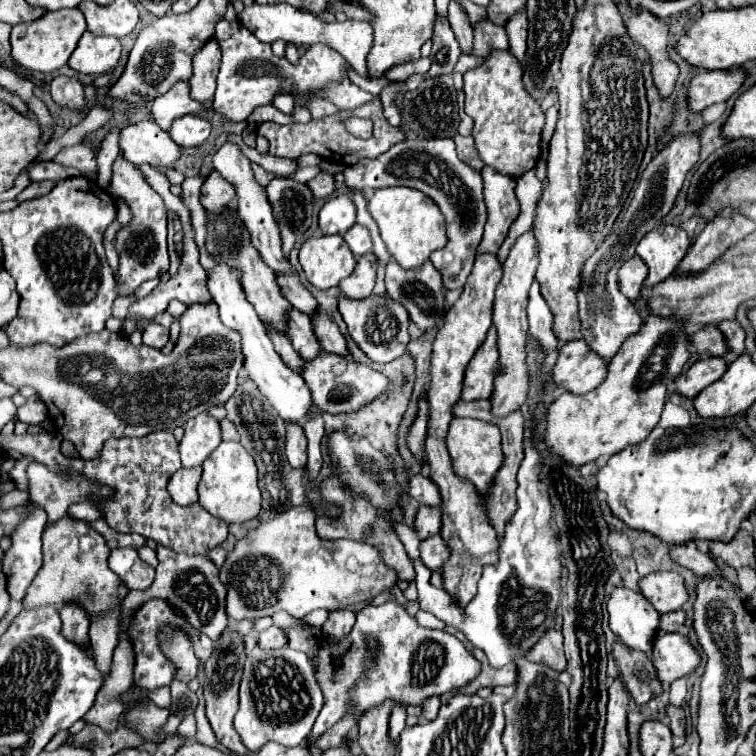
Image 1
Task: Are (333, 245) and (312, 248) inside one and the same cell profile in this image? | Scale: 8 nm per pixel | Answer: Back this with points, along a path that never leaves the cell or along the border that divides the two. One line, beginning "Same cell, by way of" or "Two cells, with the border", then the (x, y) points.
Same cell, by way of (323, 241)

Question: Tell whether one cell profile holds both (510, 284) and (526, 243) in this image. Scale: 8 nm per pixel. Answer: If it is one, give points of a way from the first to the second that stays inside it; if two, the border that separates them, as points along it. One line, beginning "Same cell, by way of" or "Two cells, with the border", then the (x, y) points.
Same cell, by way of (524, 266)

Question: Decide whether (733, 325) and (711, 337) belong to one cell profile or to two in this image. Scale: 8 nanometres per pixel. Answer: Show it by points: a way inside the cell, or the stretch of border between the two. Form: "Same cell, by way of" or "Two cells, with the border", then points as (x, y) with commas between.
Two cells, with the border (718, 325), (718, 328), (720, 328), (720, 330), (724, 333), (725, 339), (727, 340), (727, 345), (729, 348), (729, 354), (727, 355), (727, 358)

